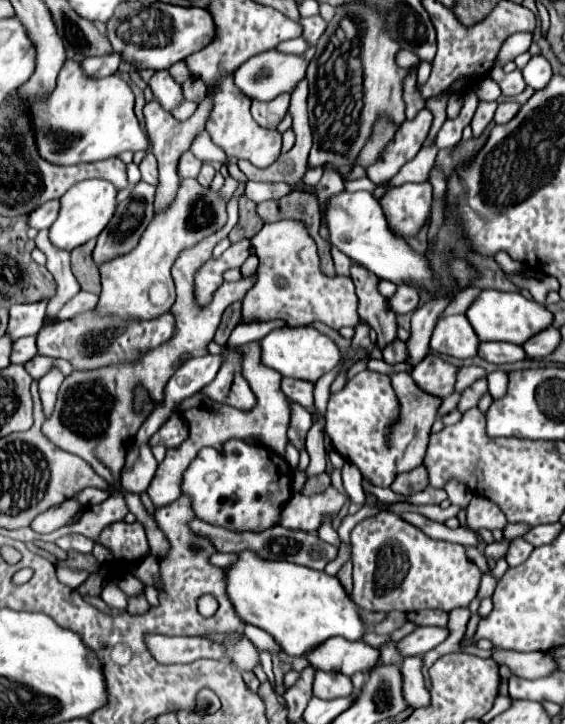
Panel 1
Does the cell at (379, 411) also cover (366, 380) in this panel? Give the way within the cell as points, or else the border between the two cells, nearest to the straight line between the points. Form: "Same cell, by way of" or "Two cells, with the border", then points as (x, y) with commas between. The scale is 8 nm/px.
Same cell, by way of (370, 397)

